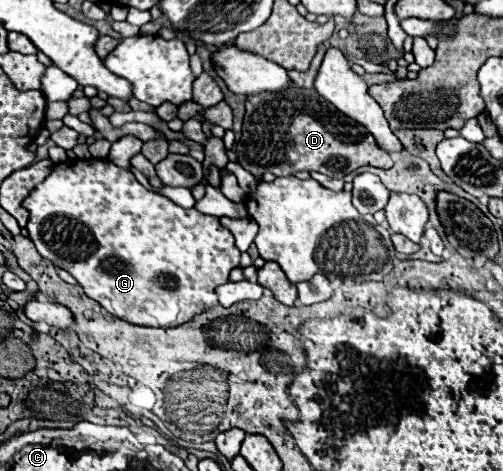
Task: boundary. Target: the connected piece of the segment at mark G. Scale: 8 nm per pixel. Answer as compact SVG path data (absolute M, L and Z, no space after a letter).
M65 160L61 164L55 164L53 170L49 172L49 176L31 190L31 194L21 202L21 206L29 212L27 230L29 230L29 238L33 240L37 252L43 258L47 258L49 262L53 262L53 266L67 270L79 282L85 296L99 302L115 318L121 318L129 324L139 324L139 326L149 326L149 328L171 328L171 326L179 326L179 324L189 322L193 316L197 316L199 312L205 312L207 308L213 308L217 304L215 288L219 284L227 282L229 272L239 264L239 256L241 256L241 252L235 246L233 234L225 226L221 226L219 218L201 214L197 208L185 210L185 208L177 206L175 202L171 202L161 192L157 192L153 188L145 188L133 176L131 170L119 168L111 160Z

